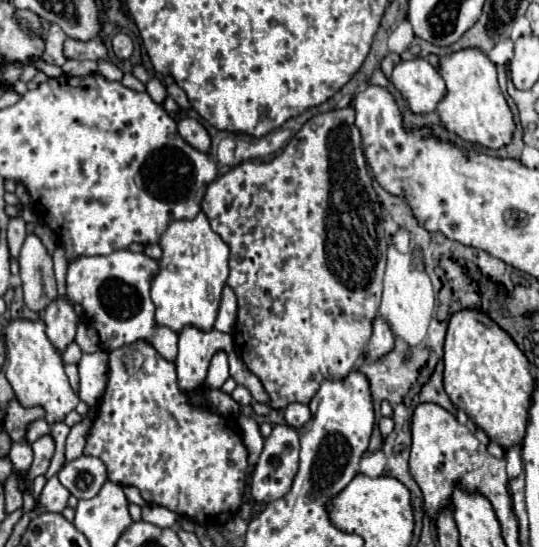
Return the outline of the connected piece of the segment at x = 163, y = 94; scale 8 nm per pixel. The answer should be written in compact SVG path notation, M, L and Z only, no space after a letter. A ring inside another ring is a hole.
M155 77L151 79L148 84L146 84L146 92L158 104L163 104L168 96L164 83Z

